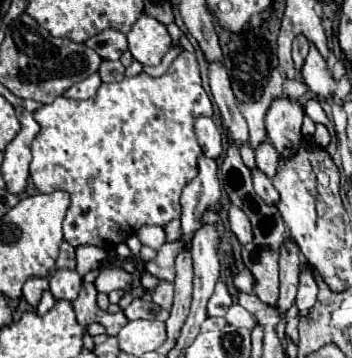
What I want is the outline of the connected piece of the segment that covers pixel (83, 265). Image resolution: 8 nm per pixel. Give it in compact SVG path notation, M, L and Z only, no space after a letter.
M79 246L77 248L77 272L85 276L89 270L95 270L101 260L109 256L109 250L103 250L99 246Z

